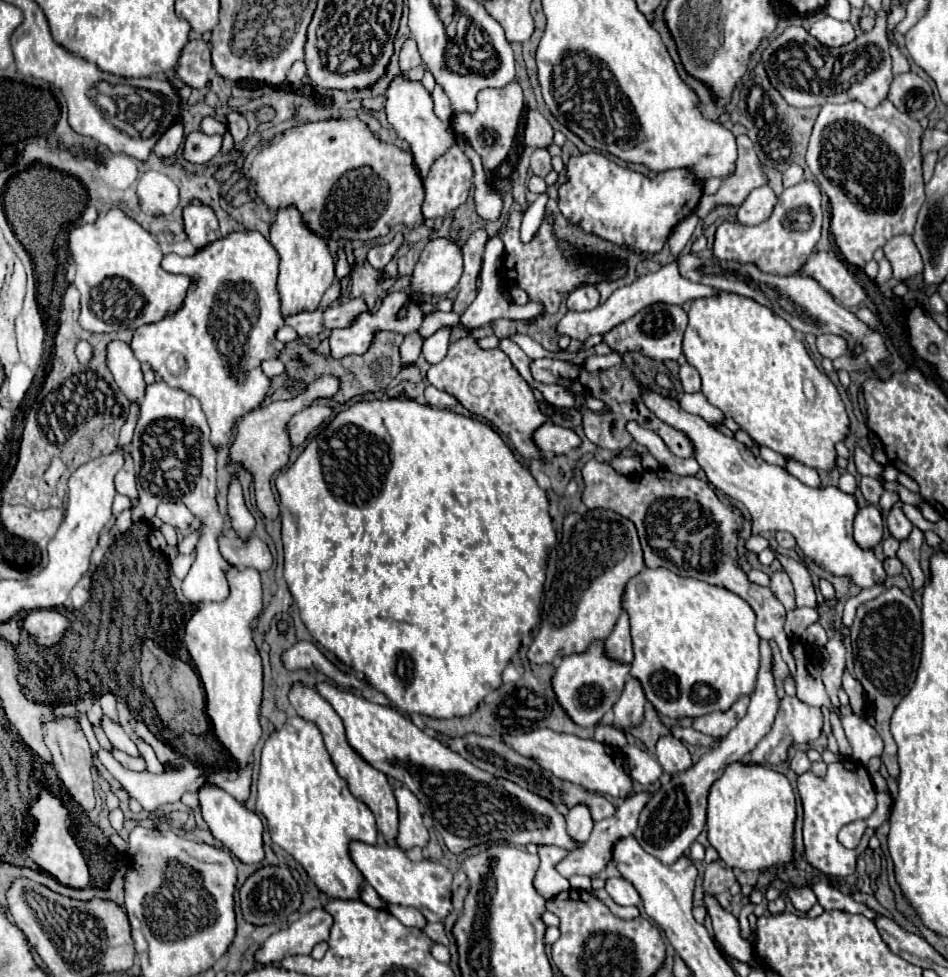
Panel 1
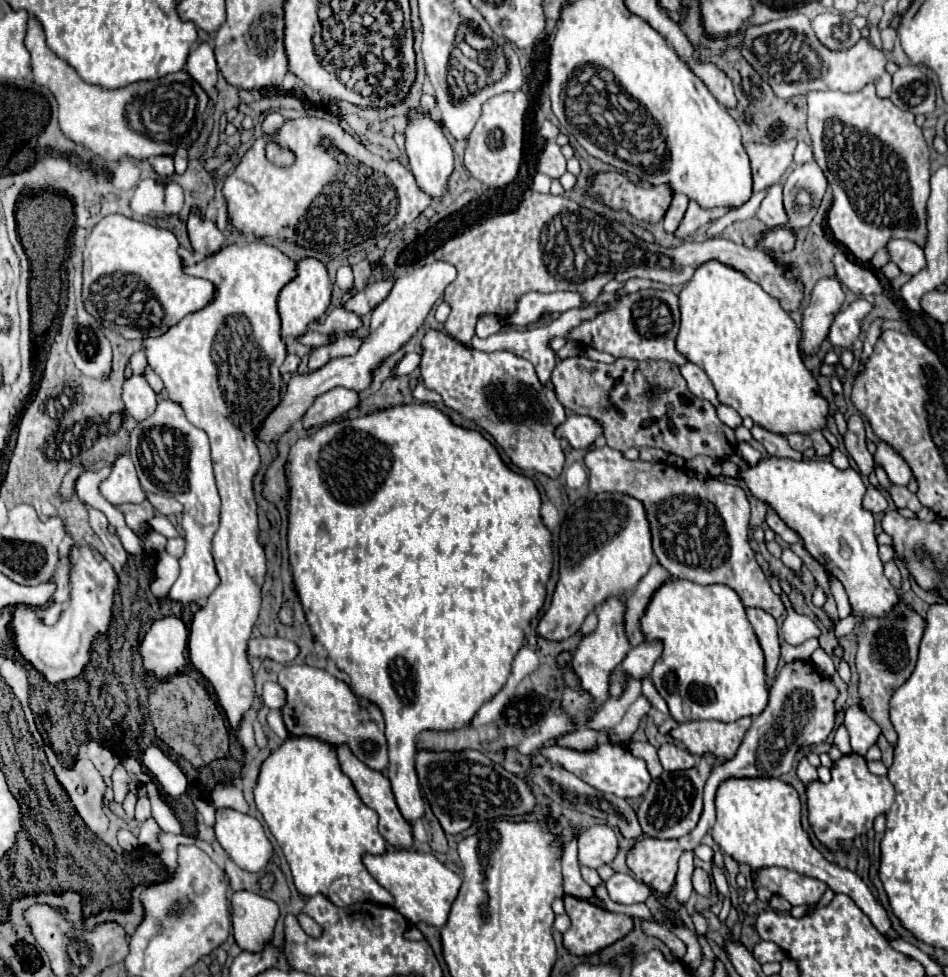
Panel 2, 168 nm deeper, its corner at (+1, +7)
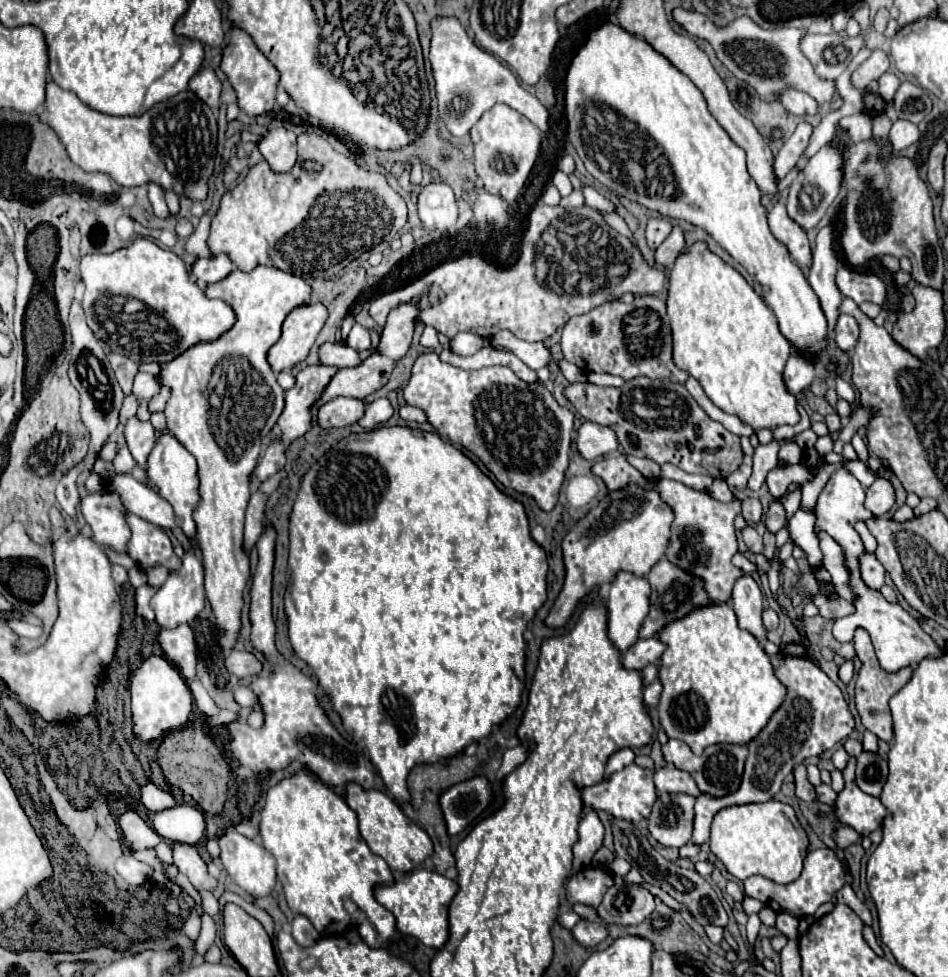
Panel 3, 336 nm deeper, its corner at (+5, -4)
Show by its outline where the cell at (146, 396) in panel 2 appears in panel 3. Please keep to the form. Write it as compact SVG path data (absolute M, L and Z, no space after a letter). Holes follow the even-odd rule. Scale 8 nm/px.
M137 417L129 419L125 425L125 439L129 451L139 467L147 469L147 457L155 445L155 429L151 423L143 423Z

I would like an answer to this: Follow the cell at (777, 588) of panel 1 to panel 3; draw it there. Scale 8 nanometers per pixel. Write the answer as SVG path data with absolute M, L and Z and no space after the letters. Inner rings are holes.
M747 525L743 531L741 531L741 537L745 541L745 545L753 551L753 553L761 553L763 551L763 541L761 541L761 535L751 527Z

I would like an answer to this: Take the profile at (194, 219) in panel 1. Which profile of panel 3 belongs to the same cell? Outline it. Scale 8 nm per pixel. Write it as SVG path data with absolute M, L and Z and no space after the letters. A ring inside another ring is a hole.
M217 255L215 259L203 257L195 261L193 275L197 277L197 281L203 281L201 285L211 285L225 279L233 269L235 265L231 263L231 259L227 259L227 255Z

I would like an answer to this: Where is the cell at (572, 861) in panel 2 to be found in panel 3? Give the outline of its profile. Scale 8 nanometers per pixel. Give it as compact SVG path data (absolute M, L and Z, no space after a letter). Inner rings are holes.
M635 763L627 765L623 771L613 773L609 781L601 781L593 787L587 787L581 791L583 793L583 815L595 807L597 811L607 811L609 815L613 815L615 819L625 819L625 821L643 821L651 815L651 807L657 801L657 791L653 785L653 769L643 769Z

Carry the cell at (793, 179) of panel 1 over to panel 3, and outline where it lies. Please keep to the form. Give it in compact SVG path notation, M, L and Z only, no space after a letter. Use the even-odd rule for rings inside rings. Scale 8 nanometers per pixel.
M827 113L827 115L821 117L821 123L815 127L815 131L811 135L811 143L805 149L807 157L815 155L815 151L819 151L819 147L827 145L833 139L833 135L835 135L835 123L837 123L837 115L835 113Z

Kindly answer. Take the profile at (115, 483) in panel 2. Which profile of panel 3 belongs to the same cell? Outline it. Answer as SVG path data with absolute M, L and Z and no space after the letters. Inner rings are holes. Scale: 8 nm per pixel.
M111 487L109 491L99 491L81 499L81 511L87 523L91 525L97 543L117 553L127 553L131 529L123 517L125 507Z

